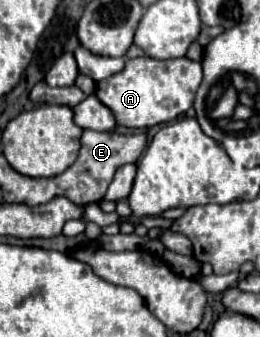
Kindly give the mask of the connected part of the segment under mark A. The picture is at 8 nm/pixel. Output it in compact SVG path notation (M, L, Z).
M147 56L133 58L125 68L109 80L97 84L95 96L113 112L117 126L149 128L155 124L171 122L193 106L193 96L201 84L201 64L189 58L153 60Z

